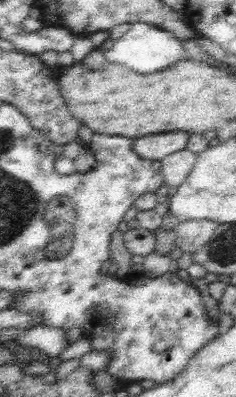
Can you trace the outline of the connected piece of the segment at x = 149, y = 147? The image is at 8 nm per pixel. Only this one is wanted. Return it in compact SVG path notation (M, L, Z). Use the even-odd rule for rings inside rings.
M181 131L171 133L149 134L133 139L132 151L139 157L160 161L168 154L185 149L190 134Z

